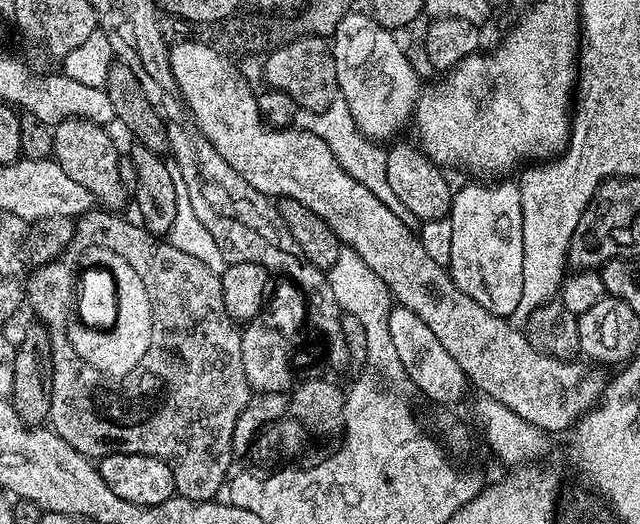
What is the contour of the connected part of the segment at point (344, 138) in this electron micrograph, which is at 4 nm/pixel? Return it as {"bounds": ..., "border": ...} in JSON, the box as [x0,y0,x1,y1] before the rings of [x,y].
{"bounds":[307,97,418,228],"border":[[[337,97],[330,105],[330,109],[309,114],[307,118],[307,130],[313,131],[318,137],[322,137],[322,141],[326,141],[326,145],[330,145],[330,153],[338,157],[338,165],[342,170],[350,173],[354,181],[366,185],[366,189],[370,189],[370,193],[374,193],[374,197],[378,197],[378,201],[382,201],[382,205],[389,207],[407,227],[415,228],[418,221],[414,213],[410,213],[410,209],[406,209],[406,205],[402,205],[402,201],[394,197],[394,189],[390,189],[390,181],[386,177],[385,148],[379,142],[369,139],[367,135],[360,132],[350,113],[350,105],[346,105],[344,99]]]}

